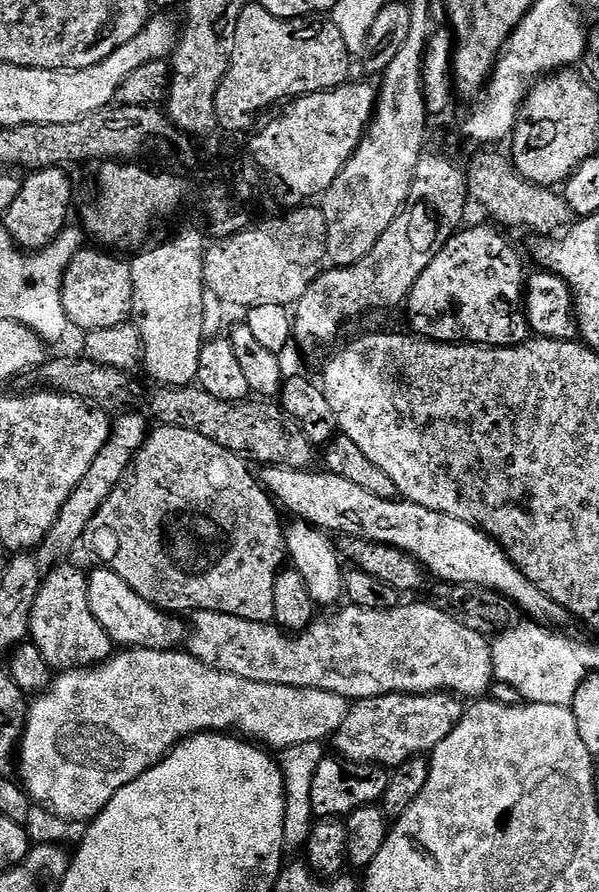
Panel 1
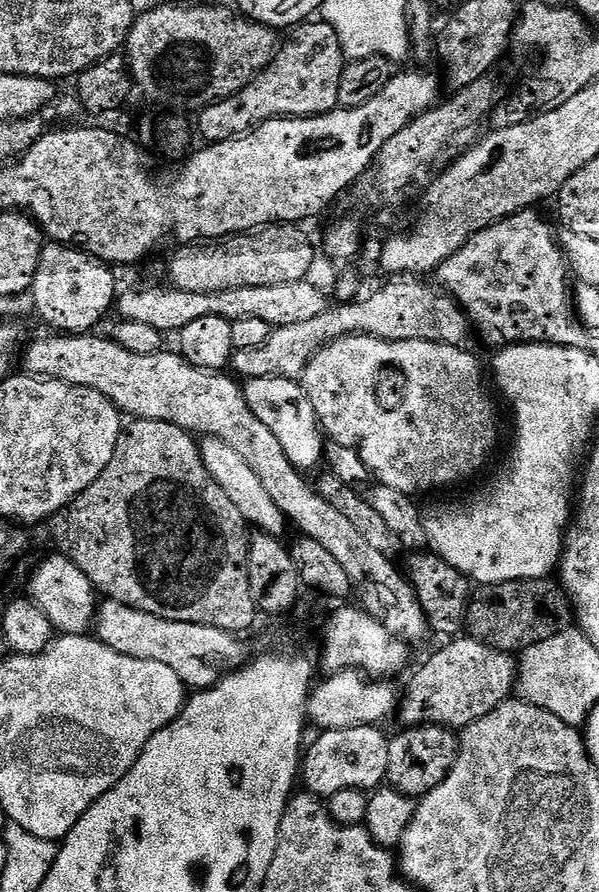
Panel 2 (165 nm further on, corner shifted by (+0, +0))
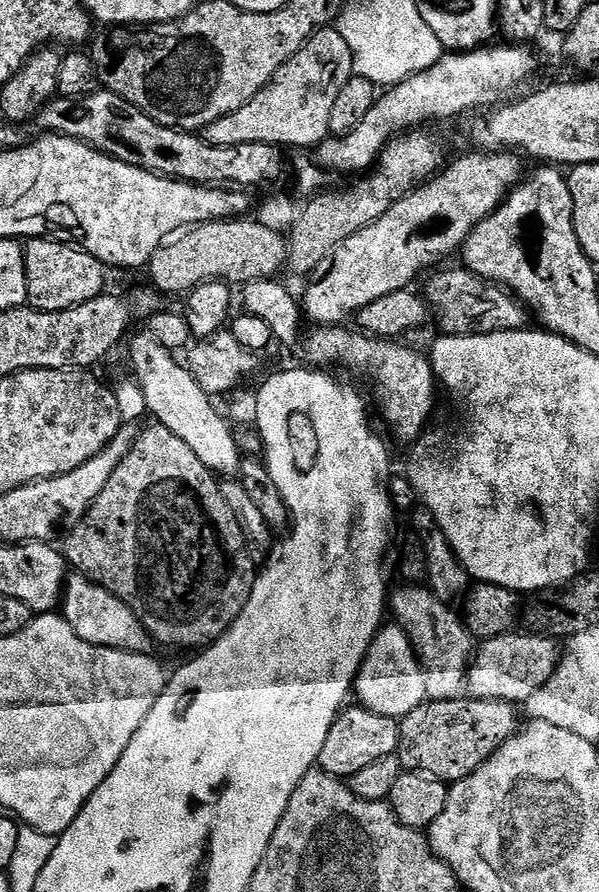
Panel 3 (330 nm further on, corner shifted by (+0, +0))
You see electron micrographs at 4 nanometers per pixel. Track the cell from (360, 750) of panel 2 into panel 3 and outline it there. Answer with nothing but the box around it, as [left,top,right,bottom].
[318,706,400,778]

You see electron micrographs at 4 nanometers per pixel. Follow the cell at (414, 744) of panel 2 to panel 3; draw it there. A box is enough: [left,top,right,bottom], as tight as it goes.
[398,700,522,782]

